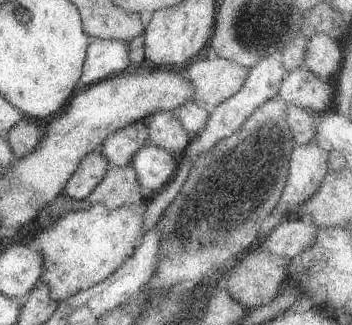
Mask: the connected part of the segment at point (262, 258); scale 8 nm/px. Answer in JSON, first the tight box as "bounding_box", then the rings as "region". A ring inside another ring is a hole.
{"bounding_box":[219,245,291,309],"region":[[[256,245],[249,250],[248,256],[240,264],[228,271],[222,271],[219,275],[225,276],[228,280],[227,291],[234,300],[244,304],[248,309],[258,308],[258,306],[266,306],[278,296],[280,286],[284,286],[284,280],[290,278],[288,273],[290,263],[291,259],[276,256]]]}

